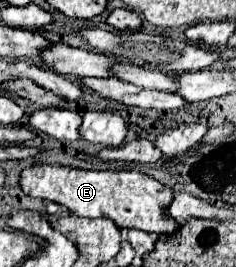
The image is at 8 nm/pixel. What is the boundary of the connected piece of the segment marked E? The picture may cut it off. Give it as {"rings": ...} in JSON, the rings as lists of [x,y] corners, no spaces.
{"rings":[[[33,165],[33,167],[21,171],[19,185],[21,185],[23,193],[27,193],[29,197],[59,203],[59,205],[67,207],[71,213],[77,213],[79,217],[109,217],[121,229],[123,227],[141,229],[147,233],[161,235],[161,233],[173,233],[179,227],[175,219],[165,215],[165,209],[173,201],[173,191],[169,187],[165,187],[163,183],[159,183],[139,171],[85,171],[85,169],[75,169],[75,167],[65,167],[65,165]]]}

